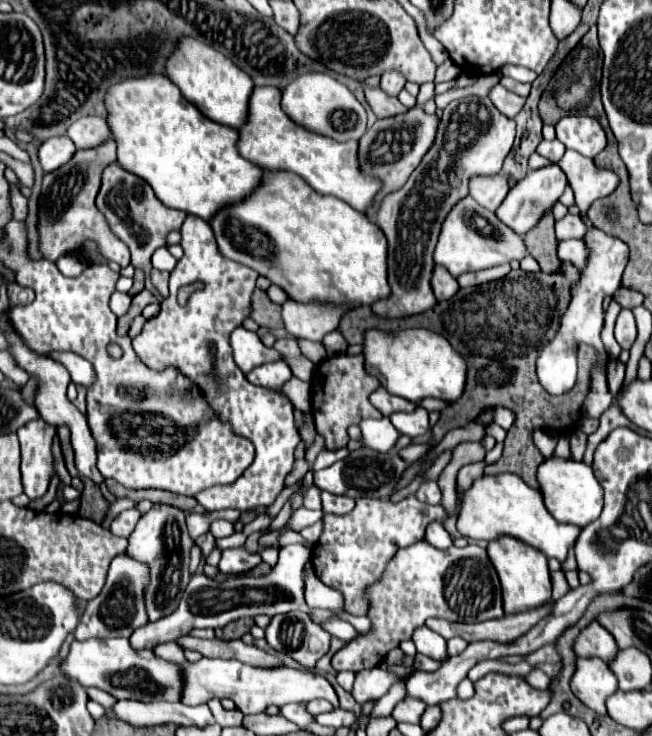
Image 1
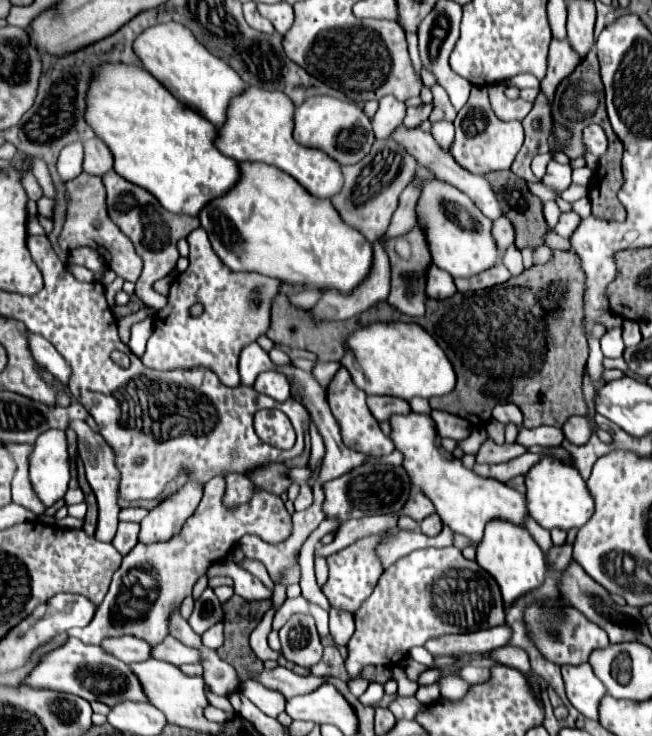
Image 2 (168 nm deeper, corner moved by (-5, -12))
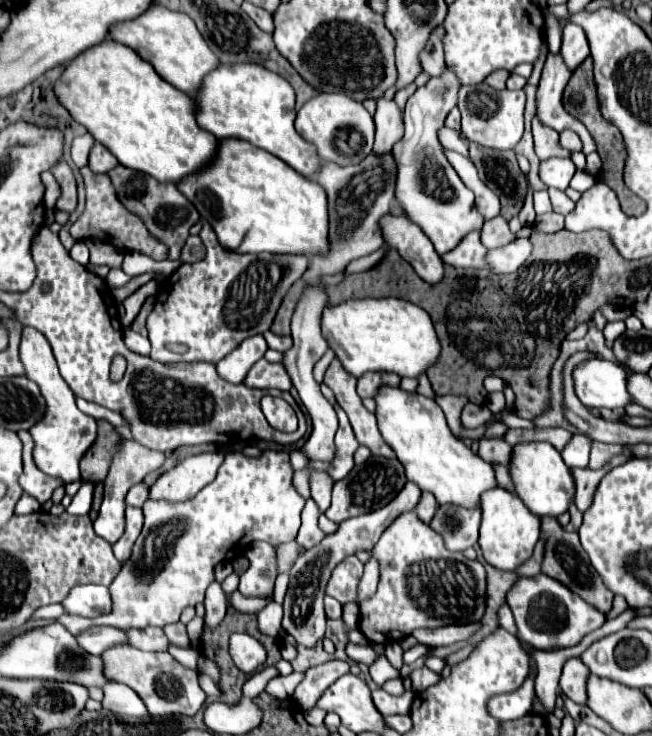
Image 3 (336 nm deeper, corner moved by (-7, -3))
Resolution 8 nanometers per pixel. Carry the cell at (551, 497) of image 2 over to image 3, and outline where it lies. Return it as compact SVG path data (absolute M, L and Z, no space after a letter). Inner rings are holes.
M525 441L525 443L513 445L511 459L509 459L509 473L519 499L539 517L543 515L557 517L565 513L569 503L575 497L575 483L573 483L571 471L561 459L559 451L549 443Z

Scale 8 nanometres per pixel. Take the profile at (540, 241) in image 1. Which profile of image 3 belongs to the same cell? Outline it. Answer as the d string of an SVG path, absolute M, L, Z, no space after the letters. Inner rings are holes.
M469 143L469 153L473 165L479 171L479 179L495 195L499 195L501 215L509 221L519 213L527 193L527 181L517 165L515 151L495 151L489 147L481 147L479 143Z

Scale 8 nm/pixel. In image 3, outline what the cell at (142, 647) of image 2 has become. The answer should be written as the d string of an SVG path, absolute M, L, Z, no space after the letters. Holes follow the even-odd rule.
M89 627L75 639L83 651L89 651L89 655L101 655L101 651L125 643L125 631L113 627Z

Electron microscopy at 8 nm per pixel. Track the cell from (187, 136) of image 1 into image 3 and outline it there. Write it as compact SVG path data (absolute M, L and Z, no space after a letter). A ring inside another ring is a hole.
M113 39L101 41L99 45L93 45L77 55L57 79L53 91L57 101L71 113L71 117L81 123L95 137L95 141L103 143L121 165L145 171L157 177L157 181L179 183L179 179L205 167L217 151L217 139L209 135L209 131L199 129L195 121L195 101L187 93L161 79L157 71L133 49Z

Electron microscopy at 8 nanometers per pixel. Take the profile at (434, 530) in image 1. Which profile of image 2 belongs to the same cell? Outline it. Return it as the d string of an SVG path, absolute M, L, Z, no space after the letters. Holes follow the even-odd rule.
M435 514L435 516L429 516L427 520L421 522L421 532L427 534L427 536L437 536L441 532L443 524L441 524L441 518Z

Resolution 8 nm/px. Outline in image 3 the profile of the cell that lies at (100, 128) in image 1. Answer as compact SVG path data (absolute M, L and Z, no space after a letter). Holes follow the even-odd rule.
M95 143L91 155L89 155L89 167L93 173L109 173L113 167L117 167L119 161L101 145Z

